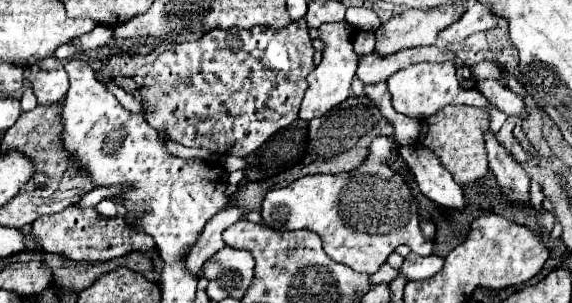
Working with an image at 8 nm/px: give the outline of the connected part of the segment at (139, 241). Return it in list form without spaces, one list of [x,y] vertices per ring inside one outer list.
[[[75,205],[61,213],[39,217],[35,223],[31,223],[31,235],[35,237],[35,243],[45,251],[53,251],[75,261],[107,261],[129,251],[147,251],[155,245],[147,233],[133,231],[121,215],[113,219],[101,219],[93,207],[81,209]]]

